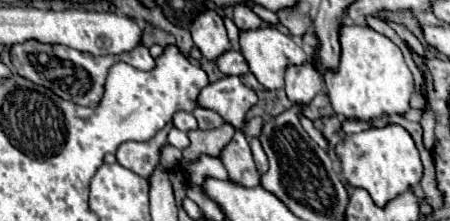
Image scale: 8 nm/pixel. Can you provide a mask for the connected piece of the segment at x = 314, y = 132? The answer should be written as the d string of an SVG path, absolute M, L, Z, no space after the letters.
M300 115L300 123L302 123L302 127L306 129L306 133L308 133L308 135L310 135L322 149L328 149L328 141L326 141L326 137L314 127L314 123L312 123L310 119L306 119L304 115Z

